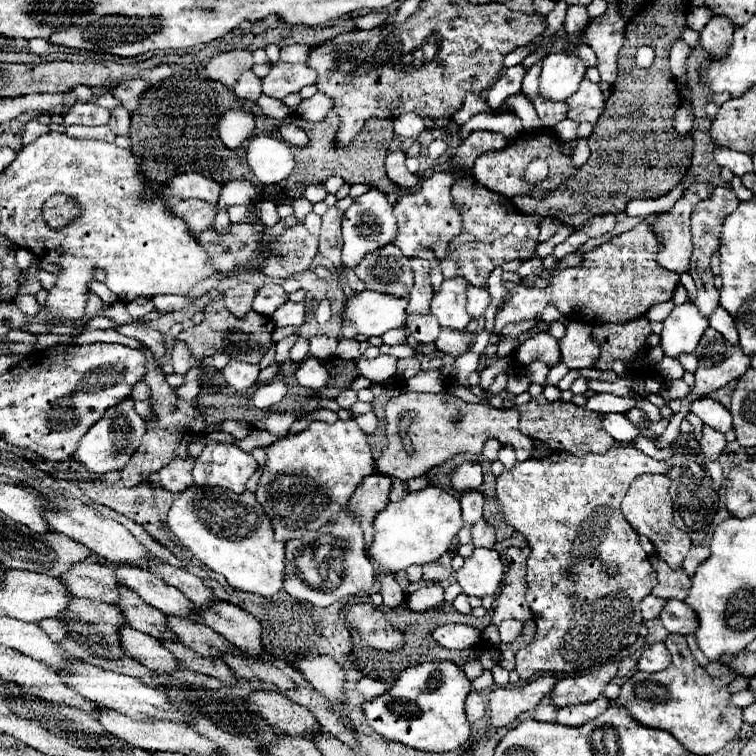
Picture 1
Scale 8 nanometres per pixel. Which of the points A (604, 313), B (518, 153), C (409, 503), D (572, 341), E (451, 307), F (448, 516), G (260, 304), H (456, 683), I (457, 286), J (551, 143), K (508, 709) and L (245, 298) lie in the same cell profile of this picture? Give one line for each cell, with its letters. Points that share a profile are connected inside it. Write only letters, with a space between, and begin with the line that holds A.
A
B J
C F
D
E I
G
H
K
L

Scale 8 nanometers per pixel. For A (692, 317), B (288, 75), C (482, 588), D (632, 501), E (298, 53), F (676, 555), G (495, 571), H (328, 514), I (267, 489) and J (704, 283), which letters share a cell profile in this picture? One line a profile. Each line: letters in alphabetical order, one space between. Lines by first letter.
A
B
C G
D F
E
H I
J

